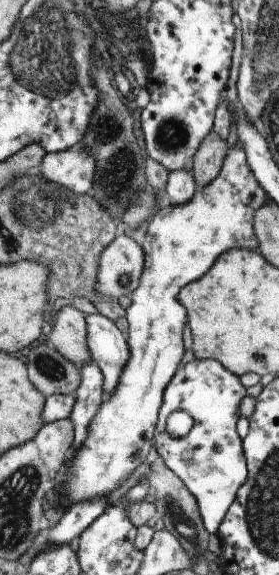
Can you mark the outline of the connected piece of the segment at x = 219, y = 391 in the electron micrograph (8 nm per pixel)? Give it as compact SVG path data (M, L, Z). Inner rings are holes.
M210 358L178 365L164 388L154 428L153 447L157 455L196 499L204 529L208 533L217 533L228 506L247 476L242 441L235 428L239 403L246 393L238 378ZM178 410L190 415L192 427L184 437L170 437L165 429L166 419Z

